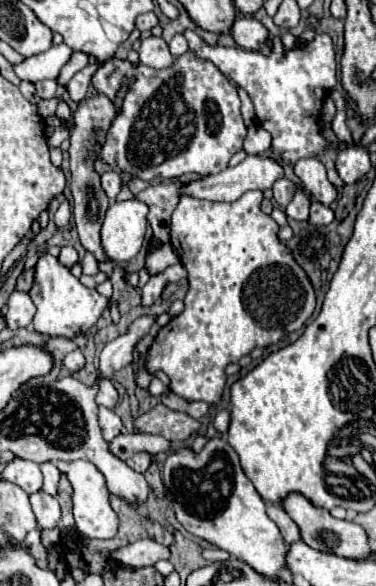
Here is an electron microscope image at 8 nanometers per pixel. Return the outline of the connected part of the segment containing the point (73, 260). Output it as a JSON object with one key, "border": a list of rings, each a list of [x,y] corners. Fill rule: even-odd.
{"border":[[[65,246],[65,248],[61,248],[61,252],[59,252],[59,258],[57,258],[65,268],[73,268],[75,264],[77,264],[77,252],[71,248],[71,246]]]}

